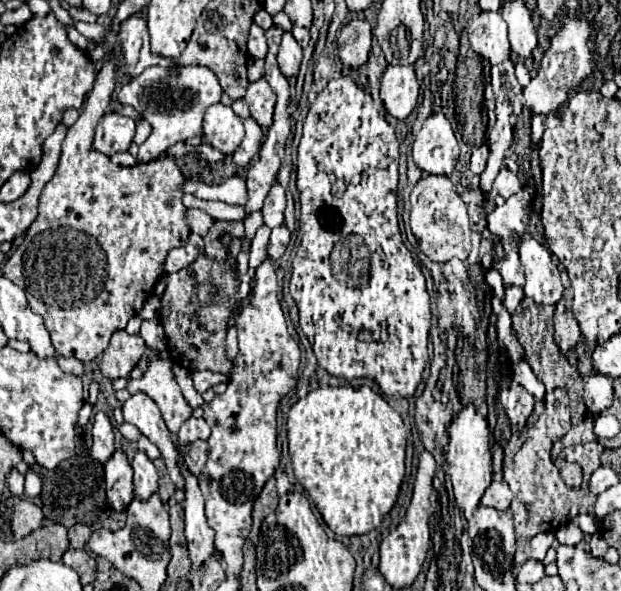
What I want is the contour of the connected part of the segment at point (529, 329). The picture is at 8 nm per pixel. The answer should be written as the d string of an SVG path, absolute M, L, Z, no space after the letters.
M525 297L515 315L513 315L513 327L515 331L519 333L519 343L523 345L525 349L525 361L531 365L533 373L537 375L537 379L543 383L547 392L551 392L556 388L565 388L569 393L569 399L571 399L571 411L573 415L579 415L579 417L573 417L573 429L569 431L567 439L563 439L561 443L563 445L573 445L573 441L577 443L587 443L587 441L597 441L595 433L593 433L593 419L585 419L585 405L583 405L583 385L581 385L581 375L577 371L573 371L573 377L571 377L571 365L565 355L559 351L559 347L555 345L553 341L553 313L555 313L555 307L551 305L539 305L535 303L533 299Z

